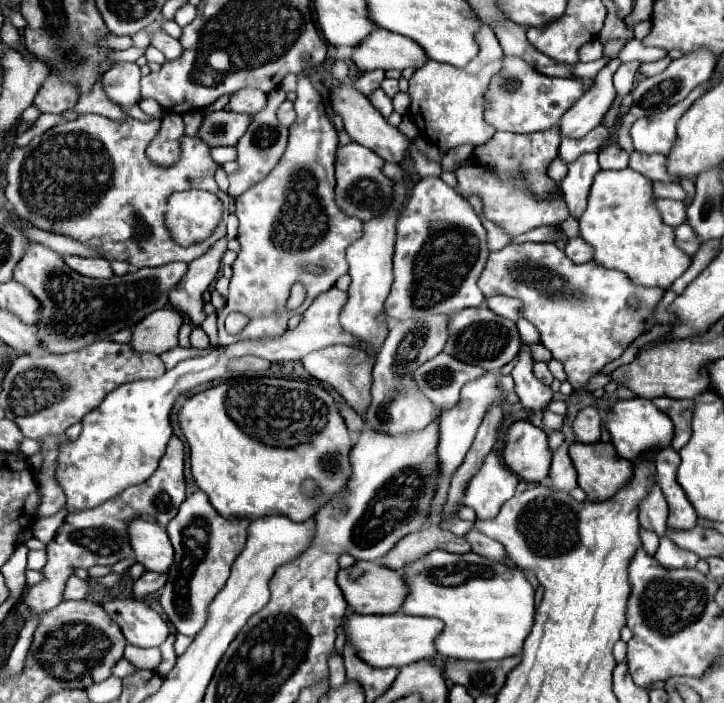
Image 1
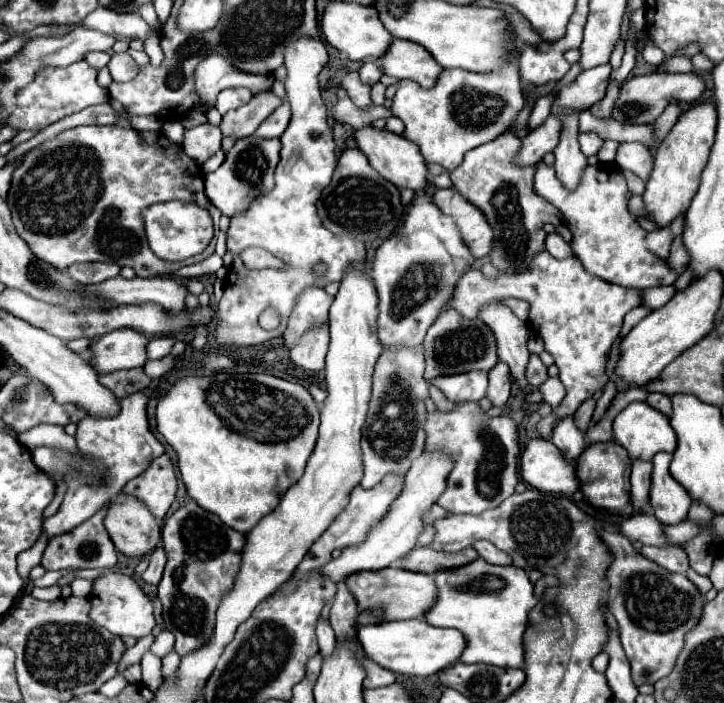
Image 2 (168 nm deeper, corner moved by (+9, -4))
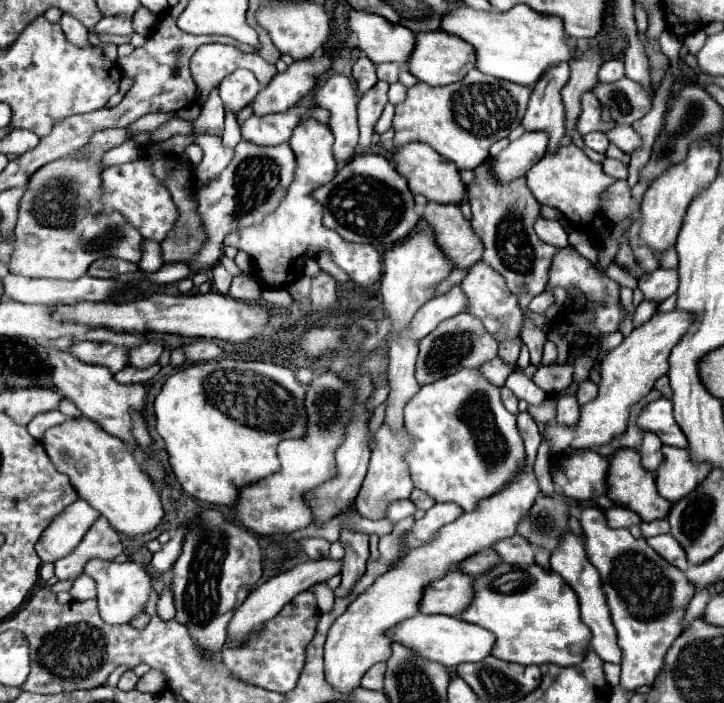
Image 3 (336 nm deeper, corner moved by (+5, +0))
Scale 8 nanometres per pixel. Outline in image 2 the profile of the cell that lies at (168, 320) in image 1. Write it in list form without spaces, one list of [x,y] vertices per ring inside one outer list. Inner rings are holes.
[[[118,329],[92,341],[90,365],[96,373],[114,373],[120,369],[134,369],[146,363],[148,337],[132,329]]]

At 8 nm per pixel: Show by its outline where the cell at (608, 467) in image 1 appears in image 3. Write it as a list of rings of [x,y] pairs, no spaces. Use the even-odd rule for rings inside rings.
[[[618,449],[610,459],[608,459],[608,475],[606,475],[606,485],[608,491],[606,495],[622,507],[632,509],[634,513],[638,513],[642,517],[642,521],[654,521],[658,517],[666,517],[670,511],[670,501],[662,499],[656,491],[656,483],[654,483],[654,475],[648,473],[646,469],[640,467],[640,455],[634,449]]]

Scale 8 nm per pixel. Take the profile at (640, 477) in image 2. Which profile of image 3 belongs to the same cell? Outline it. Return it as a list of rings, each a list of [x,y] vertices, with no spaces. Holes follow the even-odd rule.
[[[644,433],[642,447],[640,447],[640,457],[642,457],[642,467],[646,467],[646,471],[650,471],[650,473],[654,473],[658,469],[658,465],[662,463],[660,447],[662,447],[662,441],[658,439],[658,435]]]

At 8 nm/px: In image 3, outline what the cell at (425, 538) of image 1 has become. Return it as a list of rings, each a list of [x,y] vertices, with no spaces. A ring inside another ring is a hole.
[[[484,549],[482,553],[476,553],[476,557],[468,557],[462,565],[458,565],[458,569],[468,575],[478,575],[478,573],[484,573],[488,571],[492,565],[498,563],[498,555],[494,549]]]

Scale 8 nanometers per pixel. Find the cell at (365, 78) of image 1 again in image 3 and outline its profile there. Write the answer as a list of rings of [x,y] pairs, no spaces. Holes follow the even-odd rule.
[[[382,63],[382,65],[376,65],[376,75],[380,81],[386,81],[386,83],[396,83],[398,81],[398,71],[400,71],[400,65],[394,65],[394,63]]]

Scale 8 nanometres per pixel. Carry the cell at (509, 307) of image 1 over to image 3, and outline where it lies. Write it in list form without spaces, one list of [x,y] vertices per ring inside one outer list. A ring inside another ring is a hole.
[[[540,293],[538,297],[534,297],[534,299],[530,301],[528,309],[530,309],[530,311],[534,311],[534,313],[544,313],[552,303],[554,303],[552,293]]]

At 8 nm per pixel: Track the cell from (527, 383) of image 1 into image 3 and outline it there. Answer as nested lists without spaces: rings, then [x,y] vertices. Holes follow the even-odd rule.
[[[478,261],[476,265],[470,267],[466,279],[462,281],[462,291],[468,297],[468,313],[476,315],[486,331],[496,339],[496,341],[510,341],[514,337],[520,337],[522,333],[522,309],[518,307],[516,297],[510,293],[510,289],[506,289],[506,281],[502,281],[502,275],[498,275],[494,269],[490,269],[490,265],[486,265],[484,261]]]

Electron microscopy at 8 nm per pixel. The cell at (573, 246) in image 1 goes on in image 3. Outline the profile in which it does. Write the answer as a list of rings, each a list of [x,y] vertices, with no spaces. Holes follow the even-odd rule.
[[[540,217],[534,223],[534,229],[542,241],[546,241],[554,247],[566,247],[568,245],[568,233],[564,231],[562,223],[558,223],[558,221],[546,221]]]

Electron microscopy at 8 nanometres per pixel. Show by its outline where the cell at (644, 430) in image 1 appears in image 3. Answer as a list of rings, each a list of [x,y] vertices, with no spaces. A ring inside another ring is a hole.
[[[656,399],[652,403],[648,403],[640,417],[636,419],[638,429],[644,431],[652,431],[658,433],[658,437],[662,439],[664,445],[672,445],[672,447],[686,447],[688,441],[684,437],[684,433],[680,431],[678,423],[672,417],[672,401],[670,399]]]

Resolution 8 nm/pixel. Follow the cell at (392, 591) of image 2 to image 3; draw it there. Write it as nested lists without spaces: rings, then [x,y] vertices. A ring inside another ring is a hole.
[[[450,571],[438,581],[430,581],[422,593],[420,613],[456,615],[472,601],[472,579],[462,571]]]

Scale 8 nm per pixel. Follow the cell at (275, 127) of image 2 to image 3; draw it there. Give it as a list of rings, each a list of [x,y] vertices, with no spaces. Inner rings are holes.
[[[296,107],[266,117],[252,115],[242,125],[242,137],[256,145],[278,145],[290,139],[298,123],[300,123],[300,113],[296,111]]]

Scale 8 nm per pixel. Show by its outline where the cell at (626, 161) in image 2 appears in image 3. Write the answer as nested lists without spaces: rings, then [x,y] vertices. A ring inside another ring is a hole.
[[[618,125],[618,127],[610,129],[606,135],[608,135],[608,139],[610,139],[618,149],[622,149],[626,155],[632,155],[636,149],[642,147],[642,137],[638,137],[638,133],[636,133],[632,127],[622,127],[622,125]]]

